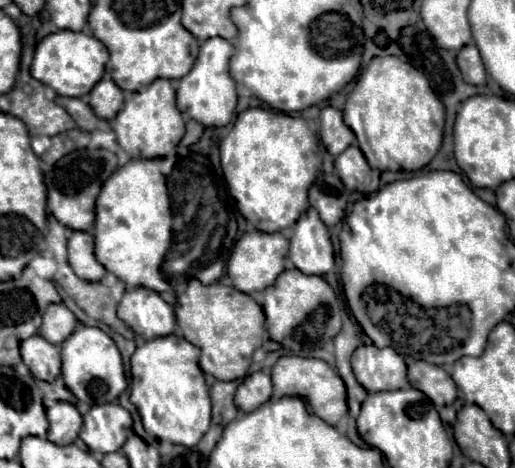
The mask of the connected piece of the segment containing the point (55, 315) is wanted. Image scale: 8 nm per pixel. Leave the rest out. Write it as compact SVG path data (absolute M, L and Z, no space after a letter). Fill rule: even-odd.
M54 303L54 305L48 305L48 309L42 315L40 335L50 343L62 343L74 331L76 323L78 321L74 313L66 305Z

